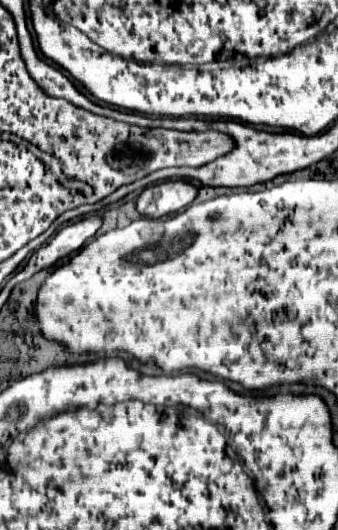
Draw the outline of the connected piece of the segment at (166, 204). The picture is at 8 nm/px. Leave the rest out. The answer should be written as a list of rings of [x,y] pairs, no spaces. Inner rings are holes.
[[[166,180],[146,188],[138,200],[136,210],[146,218],[164,218],[176,214],[184,206],[190,206],[196,198],[196,188],[188,182]]]

